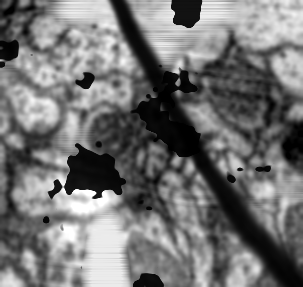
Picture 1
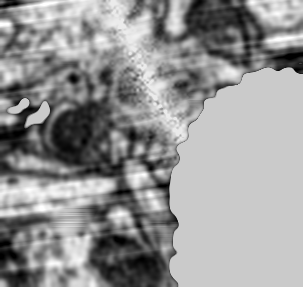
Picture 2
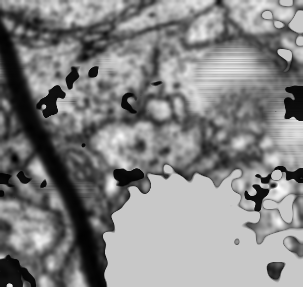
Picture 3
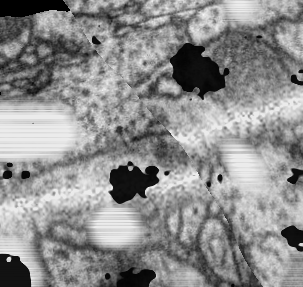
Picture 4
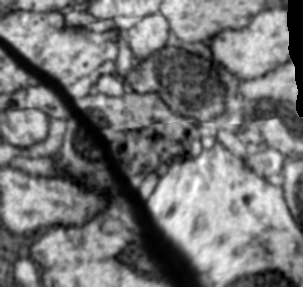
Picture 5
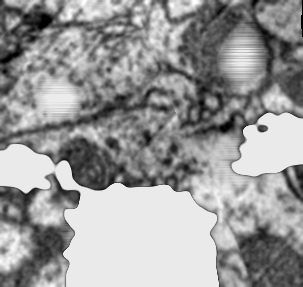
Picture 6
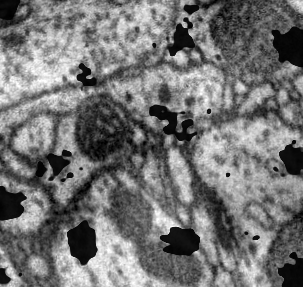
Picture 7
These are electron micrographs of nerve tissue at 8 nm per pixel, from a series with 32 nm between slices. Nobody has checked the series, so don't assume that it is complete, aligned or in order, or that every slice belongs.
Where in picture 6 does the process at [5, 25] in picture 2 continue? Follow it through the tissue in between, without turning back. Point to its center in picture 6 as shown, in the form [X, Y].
[0, 81]

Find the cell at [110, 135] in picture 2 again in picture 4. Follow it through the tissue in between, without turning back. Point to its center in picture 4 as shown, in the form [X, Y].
[193, 214]

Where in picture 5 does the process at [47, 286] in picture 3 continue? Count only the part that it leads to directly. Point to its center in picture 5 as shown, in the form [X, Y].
[27, 276]

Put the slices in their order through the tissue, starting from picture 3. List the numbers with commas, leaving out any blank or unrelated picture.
3, 7, 6, 4, 5, 1, 2

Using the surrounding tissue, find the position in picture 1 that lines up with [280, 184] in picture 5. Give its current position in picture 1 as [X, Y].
[271, 212]

